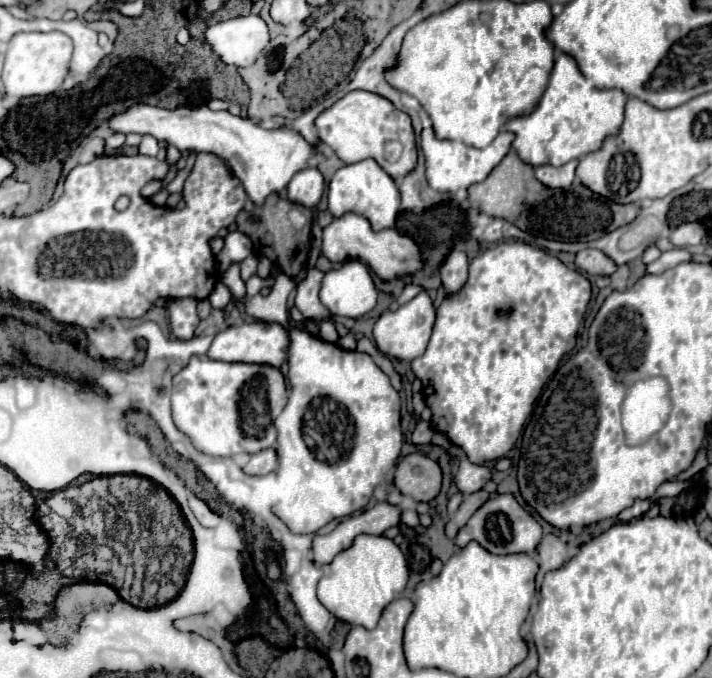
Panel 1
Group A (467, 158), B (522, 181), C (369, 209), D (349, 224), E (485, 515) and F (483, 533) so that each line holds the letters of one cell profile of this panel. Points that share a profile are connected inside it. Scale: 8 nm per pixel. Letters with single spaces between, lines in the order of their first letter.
A
B
C
D
E F

